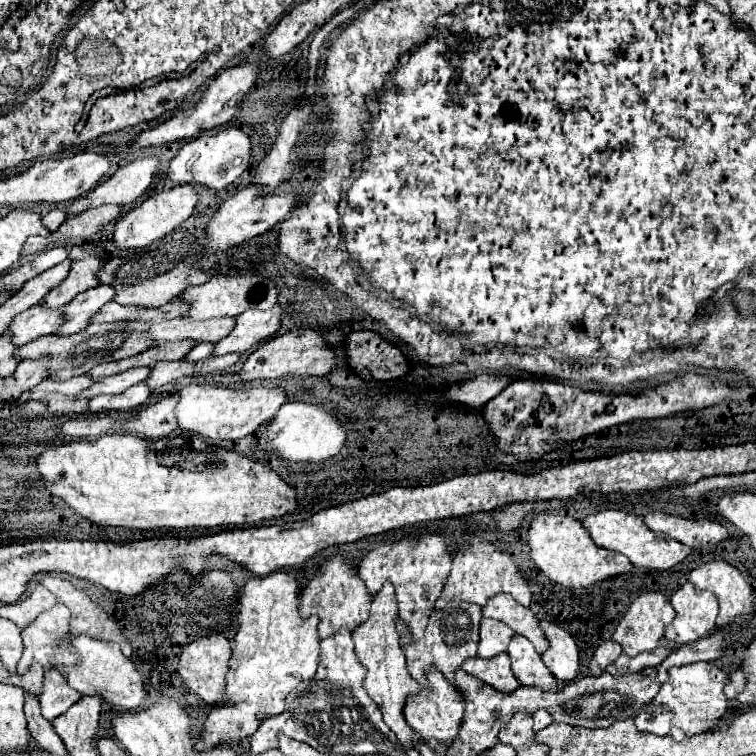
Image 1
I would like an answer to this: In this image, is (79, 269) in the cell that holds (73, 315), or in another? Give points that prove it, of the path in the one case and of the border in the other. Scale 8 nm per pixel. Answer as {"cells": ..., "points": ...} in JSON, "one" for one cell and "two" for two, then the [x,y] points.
{"cells":"two","points":[[61,309],[72,298],[86,290],[90,290],[90,288],[95,288],[99,283]]}

